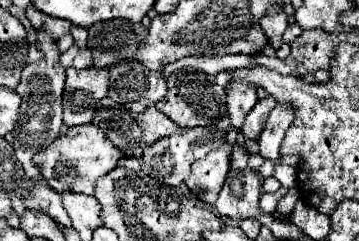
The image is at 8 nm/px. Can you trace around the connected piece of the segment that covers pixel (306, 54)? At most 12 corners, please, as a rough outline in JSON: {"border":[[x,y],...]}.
{"border":[[318,29],[304,31],[286,59],[258,55],[256,63],[304,77],[330,69],[338,43]]}

